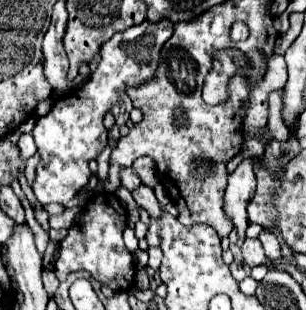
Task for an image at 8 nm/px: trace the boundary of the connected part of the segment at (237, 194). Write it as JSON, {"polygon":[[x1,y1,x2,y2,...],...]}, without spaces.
{"polygon":[[252,159,242,161,236,171,228,177,228,187,224,195,224,211,232,221,234,229,238,231,240,239,246,239,248,227,248,213,246,207,256,193,256,177,252,171]]}

